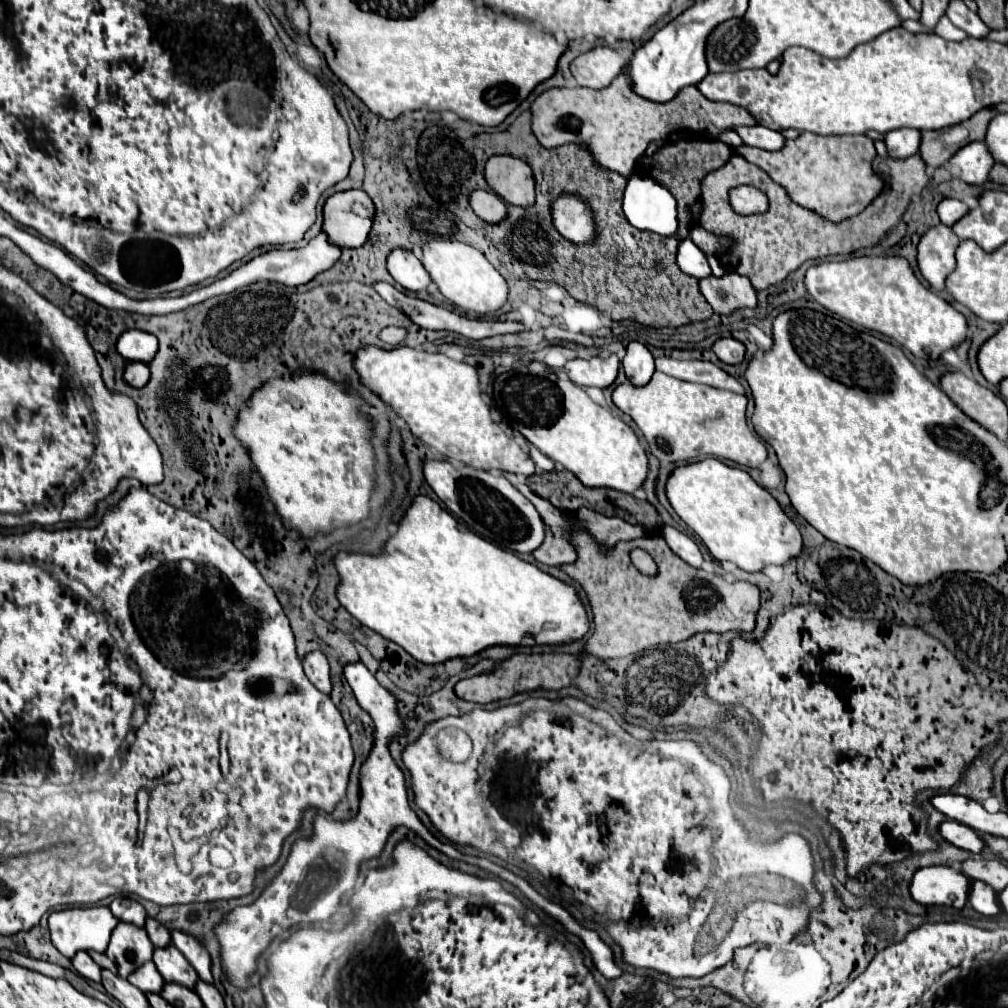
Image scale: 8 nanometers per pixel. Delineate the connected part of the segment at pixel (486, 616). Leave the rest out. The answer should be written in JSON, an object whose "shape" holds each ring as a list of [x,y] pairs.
{"shape":[[[427,496],[413,498],[397,524],[397,532],[383,544],[377,556],[337,552],[335,568],[341,578],[337,586],[341,606],[363,626],[397,642],[425,664],[439,664],[455,656],[473,656],[493,644],[563,644],[581,638],[589,630],[587,614],[575,588],[473,534]]]}

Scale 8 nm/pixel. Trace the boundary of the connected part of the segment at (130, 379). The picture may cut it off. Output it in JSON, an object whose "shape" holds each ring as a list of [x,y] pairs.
{"shape":[[[129,362],[123,374],[125,382],[135,386],[135,388],[143,388],[149,382],[149,366],[147,364],[139,364],[139,362]]]}

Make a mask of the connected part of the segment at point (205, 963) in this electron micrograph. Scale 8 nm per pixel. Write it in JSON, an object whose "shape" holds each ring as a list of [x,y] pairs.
{"shape":[[[171,932],[171,938],[173,938],[173,944],[183,952],[183,956],[189,960],[189,964],[197,970],[199,978],[213,984],[213,976],[211,976],[211,958],[207,954],[207,950],[189,934],[185,932]]]}

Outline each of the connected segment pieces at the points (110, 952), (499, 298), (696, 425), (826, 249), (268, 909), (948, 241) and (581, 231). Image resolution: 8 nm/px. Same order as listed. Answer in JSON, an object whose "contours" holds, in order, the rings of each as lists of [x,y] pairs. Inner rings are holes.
{"contours":[[[[119,922],[111,934],[111,942],[107,948],[107,956],[117,964],[119,976],[127,978],[133,970],[153,960],[153,942],[149,942],[147,930]]],[[[431,240],[423,246],[423,266],[431,274],[433,282],[437,282],[441,294],[463,308],[465,312],[475,314],[491,314],[503,308],[509,298],[507,280],[495,270],[495,266],[485,258],[483,252],[465,244],[465,242],[449,242],[449,240]]],[[[655,372],[643,388],[629,382],[613,390],[615,406],[629,414],[643,432],[649,450],[661,464],[693,460],[703,456],[721,456],[737,464],[757,468],[767,458],[765,442],[755,436],[745,420],[747,398],[711,388],[705,384],[683,382],[663,372]]],[[[735,154],[723,167],[709,172],[703,178],[703,188],[701,188],[703,214],[699,224],[715,236],[733,238],[733,246],[727,252],[723,252],[723,256],[717,256],[717,258],[723,262],[727,272],[737,272],[747,276],[753,288],[761,292],[769,288],[771,284],[785,280],[789,272],[797,270],[809,258],[849,254],[857,248],[867,248],[877,244],[879,238],[899,222],[911,196],[921,194],[929,182],[929,176],[925,172],[925,162],[921,160],[919,154],[909,156],[905,160],[877,156],[873,162],[873,170],[885,180],[885,188],[875,198],[875,202],[869,204],[861,214],[849,220],[829,222],[821,218],[817,212],[793,204],[787,190],[779,186],[777,182],[773,182],[765,170],[753,166],[741,155]],[[740,185],[752,185],[759,188],[769,198],[767,212],[751,214],[751,216],[733,212],[733,208],[729,206],[729,190]],[[705,198],[709,198],[707,210],[705,210]]],[[[363,662],[345,664],[343,674],[345,674],[345,680],[349,682],[349,686],[351,686],[359,706],[373,718],[373,724],[375,724],[373,748],[371,748],[367,760],[361,764],[361,774],[359,774],[359,786],[361,786],[359,810],[357,810],[357,814],[353,818],[347,818],[347,820],[333,820],[327,814],[315,814],[315,818],[313,818],[313,836],[311,838],[299,838],[299,840],[293,842],[285,866],[263,888],[261,896],[253,904],[239,906],[239,908],[231,910],[229,914],[225,914],[223,920],[213,928],[213,932],[215,932],[221,946],[221,962],[223,962],[223,972],[227,976],[227,980],[237,990],[243,990],[243,992],[251,990],[253,984],[251,984],[249,976],[253,972],[257,972],[257,958],[271,946],[271,942],[277,936],[281,936],[283,932],[291,930],[293,926],[301,926],[301,924],[315,924],[315,922],[333,924],[333,918],[335,918],[337,910],[339,910],[339,900],[341,900],[341,896],[345,892],[353,890],[355,880],[359,876],[361,864],[365,860],[381,856],[383,846],[385,846],[389,834],[395,828],[399,828],[399,826],[409,828],[411,832],[421,836],[429,846],[437,848],[439,852],[443,852],[451,860],[465,860],[467,864],[479,866],[481,870],[487,870],[487,872],[495,874],[497,878],[501,878],[505,882],[511,882],[529,902],[533,902],[545,914],[555,918],[569,934],[575,934],[575,936],[579,936],[583,940],[585,948],[591,952],[591,960],[593,960],[595,968],[607,980],[619,978],[623,974],[623,970],[615,964],[611,948],[597,936],[597,932],[579,926],[569,916],[569,912],[565,908],[545,900],[523,878],[519,878],[513,872],[493,864],[489,858],[477,858],[477,856],[461,854],[451,844],[439,842],[421,824],[421,820],[417,818],[417,814],[409,806],[407,788],[405,788],[405,776],[399,770],[399,766],[393,762],[393,758],[391,758],[391,754],[387,750],[389,738],[395,736],[397,732],[401,732],[401,728],[403,728],[403,722],[397,716],[397,706],[393,702],[395,700],[393,694],[387,692],[385,688],[381,688],[381,684],[375,680],[375,676],[367,670],[367,666]]],[[[943,224],[929,228],[921,236],[917,264],[933,290],[945,290],[945,280],[955,270],[955,250],[959,242],[957,234]]],[[[563,196],[559,198],[559,202],[553,204],[553,224],[567,240],[575,244],[593,240],[593,212],[575,196]]]]}

